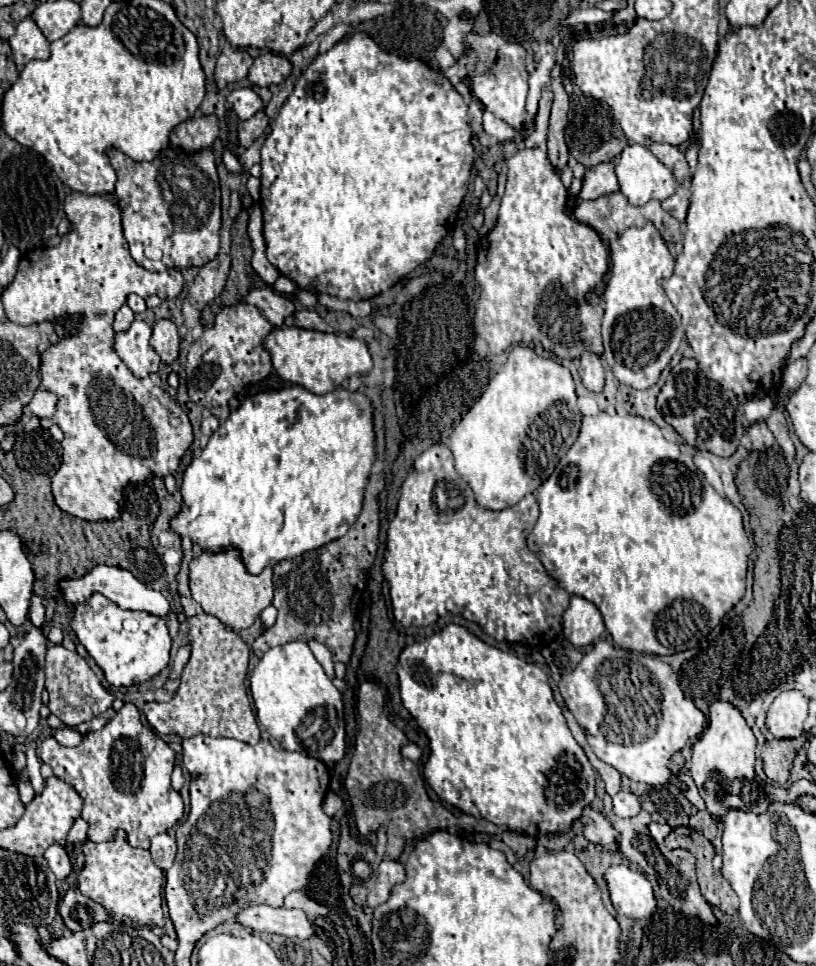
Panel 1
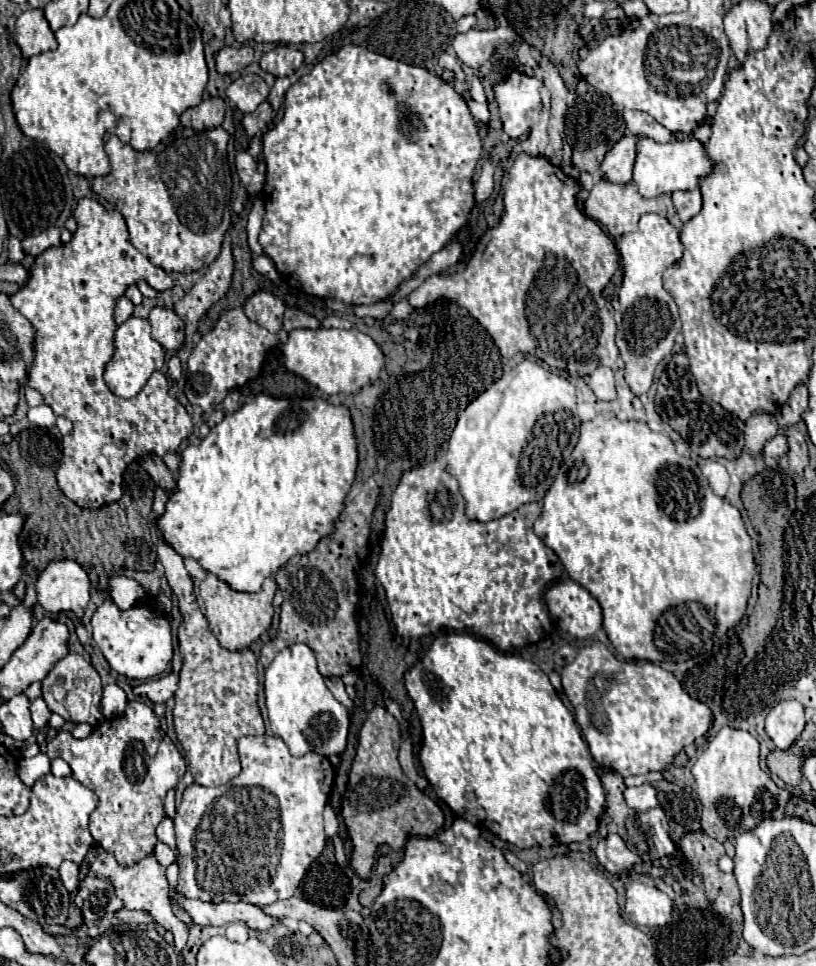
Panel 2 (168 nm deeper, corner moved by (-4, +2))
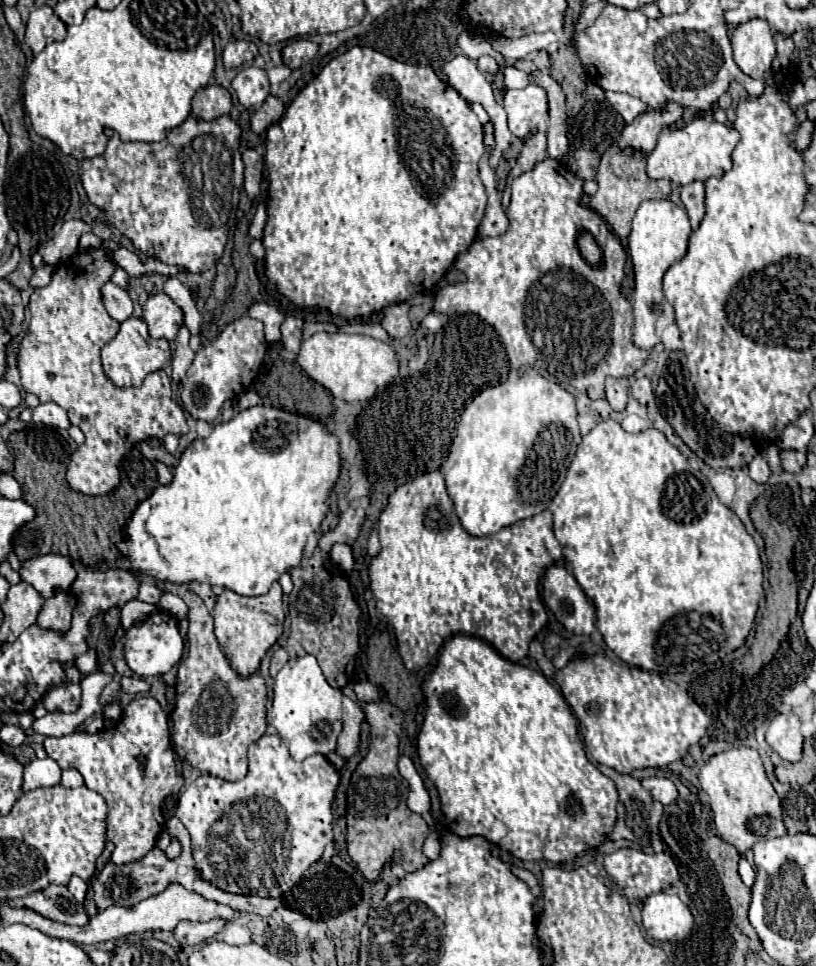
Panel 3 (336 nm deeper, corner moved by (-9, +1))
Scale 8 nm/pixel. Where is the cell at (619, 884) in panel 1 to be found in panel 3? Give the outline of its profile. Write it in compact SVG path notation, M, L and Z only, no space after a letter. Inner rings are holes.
M671 891L649 895L641 905L645 931L659 941L681 941L693 929L693 915Z

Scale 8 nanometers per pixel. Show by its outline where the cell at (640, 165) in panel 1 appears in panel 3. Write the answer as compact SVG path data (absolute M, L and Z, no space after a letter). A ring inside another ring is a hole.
M695 117L683 129L665 129L657 139L657 147L647 157L647 175L655 181L669 179L681 187L693 181L707 181L711 177L721 177L731 169L731 153L739 141L739 133L729 129L725 123L715 123L705 117Z

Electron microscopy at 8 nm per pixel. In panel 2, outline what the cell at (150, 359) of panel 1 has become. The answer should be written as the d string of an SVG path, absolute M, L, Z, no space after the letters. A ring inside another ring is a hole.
M132 316L124 324L120 324L114 334L114 354L112 360L106 364L104 382L116 396L132 398L142 390L144 382L148 382L152 372L160 370L162 366L164 366L164 348L150 336L148 320Z

